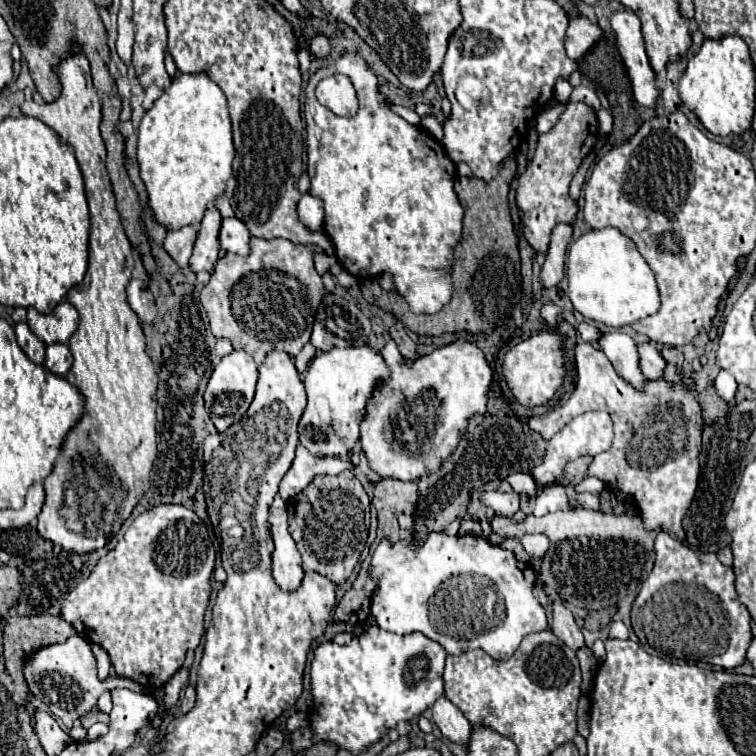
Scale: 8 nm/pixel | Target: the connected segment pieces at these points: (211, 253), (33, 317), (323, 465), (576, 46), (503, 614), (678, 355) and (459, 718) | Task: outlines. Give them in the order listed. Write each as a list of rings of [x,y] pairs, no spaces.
[[[211,204],[201,220],[199,232],[197,232],[197,240],[195,240],[195,248],[193,248],[193,256],[189,262],[189,268],[193,272],[213,272],[215,262],[217,262],[217,254],[219,254],[219,226],[221,226],[221,214],[219,210]]]
[[[69,302],[57,304],[51,314],[39,314],[35,308],[27,308],[27,324],[41,342],[65,344],[69,342],[71,334],[77,330],[79,314]]]
[[[299,444],[295,460],[279,484],[279,496],[283,500],[289,500],[295,494],[299,494],[301,490],[305,490],[313,476],[339,474],[347,468],[349,468],[349,462],[343,462],[339,458],[317,458]]]
[[[577,16],[575,20],[569,22],[567,28],[567,40],[565,40],[567,56],[571,60],[579,60],[599,38],[601,38],[599,26],[591,24],[585,16]]]
[[[429,532],[423,544],[415,544],[413,536],[401,538],[399,542],[383,538],[373,552],[369,570],[377,580],[371,598],[371,614],[377,626],[395,634],[423,632],[427,638],[439,642],[447,654],[463,654],[481,648],[493,660],[509,660],[525,636],[547,628],[545,608],[533,596],[533,568],[529,564],[523,564],[521,568],[511,550],[495,546],[481,536],[447,536],[443,532]]]
[[[671,346],[669,348],[661,348],[661,354],[669,364],[675,364],[675,366],[683,364],[683,352],[679,348],[671,348]]]
[[[443,696],[433,704],[431,710],[433,710],[433,720],[439,726],[439,730],[443,732],[443,736],[447,736],[449,740],[453,740],[461,746],[465,746],[469,742],[471,724],[451,700],[447,700]]]

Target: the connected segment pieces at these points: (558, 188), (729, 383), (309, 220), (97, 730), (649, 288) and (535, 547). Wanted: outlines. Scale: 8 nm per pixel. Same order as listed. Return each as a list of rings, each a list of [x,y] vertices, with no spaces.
[[[567,102],[557,124],[539,136],[537,152],[525,172],[519,176],[517,186],[517,210],[523,224],[523,236],[535,252],[547,252],[551,230],[559,222],[575,222],[577,204],[569,198],[569,184],[581,164],[591,152],[597,140],[597,116],[583,102]]]
[[[719,370],[717,378],[715,378],[715,388],[717,388],[717,394],[725,402],[731,402],[735,396],[735,390],[737,390],[737,382],[735,382],[735,378],[731,378],[731,374],[727,374],[725,370]]]
[[[305,192],[299,200],[299,218],[309,230],[323,230],[323,200]]]
[[[95,722],[95,724],[87,730],[87,736],[83,738],[83,742],[97,740],[97,738],[101,738],[101,736],[105,736],[105,734],[107,734],[107,724],[103,724],[103,722]]]
[[[617,228],[591,230],[571,242],[565,274],[569,278],[569,298],[573,308],[593,322],[623,328],[659,310],[659,292],[653,270],[639,254],[635,242]]]
[[[523,534],[521,544],[531,560],[541,560],[549,548],[549,540],[545,534]]]

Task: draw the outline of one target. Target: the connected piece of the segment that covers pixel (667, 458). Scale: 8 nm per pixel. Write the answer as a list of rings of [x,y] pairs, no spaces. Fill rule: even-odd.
[[[587,342],[577,344],[575,360],[575,392],[559,408],[529,418],[531,430],[537,430],[547,440],[571,418],[589,410],[605,410],[613,418],[615,440],[607,452],[593,458],[589,476],[601,478],[613,490],[631,494],[641,510],[647,530],[679,532],[701,476],[701,408],[695,396],[683,386],[669,386],[667,380],[649,380],[645,390],[639,392],[619,378],[609,358],[599,348]]]

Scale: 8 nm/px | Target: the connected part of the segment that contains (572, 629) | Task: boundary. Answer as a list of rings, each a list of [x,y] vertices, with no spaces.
[[[553,602],[553,624],[551,624],[551,630],[571,650],[579,650],[579,648],[585,646],[583,634],[579,630],[579,626],[575,624],[573,614],[563,606],[563,602]]]

